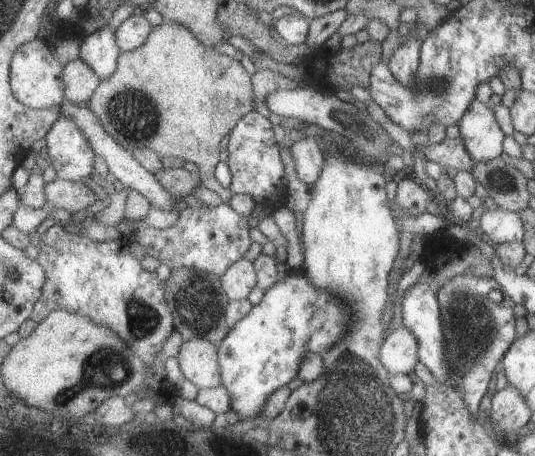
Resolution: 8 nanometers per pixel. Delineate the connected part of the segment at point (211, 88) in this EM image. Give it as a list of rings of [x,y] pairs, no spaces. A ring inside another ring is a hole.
[[[164,19],[162,25],[153,28],[152,34],[140,48],[130,52],[121,51],[117,71],[99,84],[88,105],[115,141],[131,153],[147,148],[161,157],[192,161],[197,165],[206,189],[214,191],[223,202],[230,203],[235,193],[217,181],[215,167],[222,161],[222,143],[227,141],[238,121],[256,109],[252,75],[236,57],[215,53],[197,39],[188,27]]]

